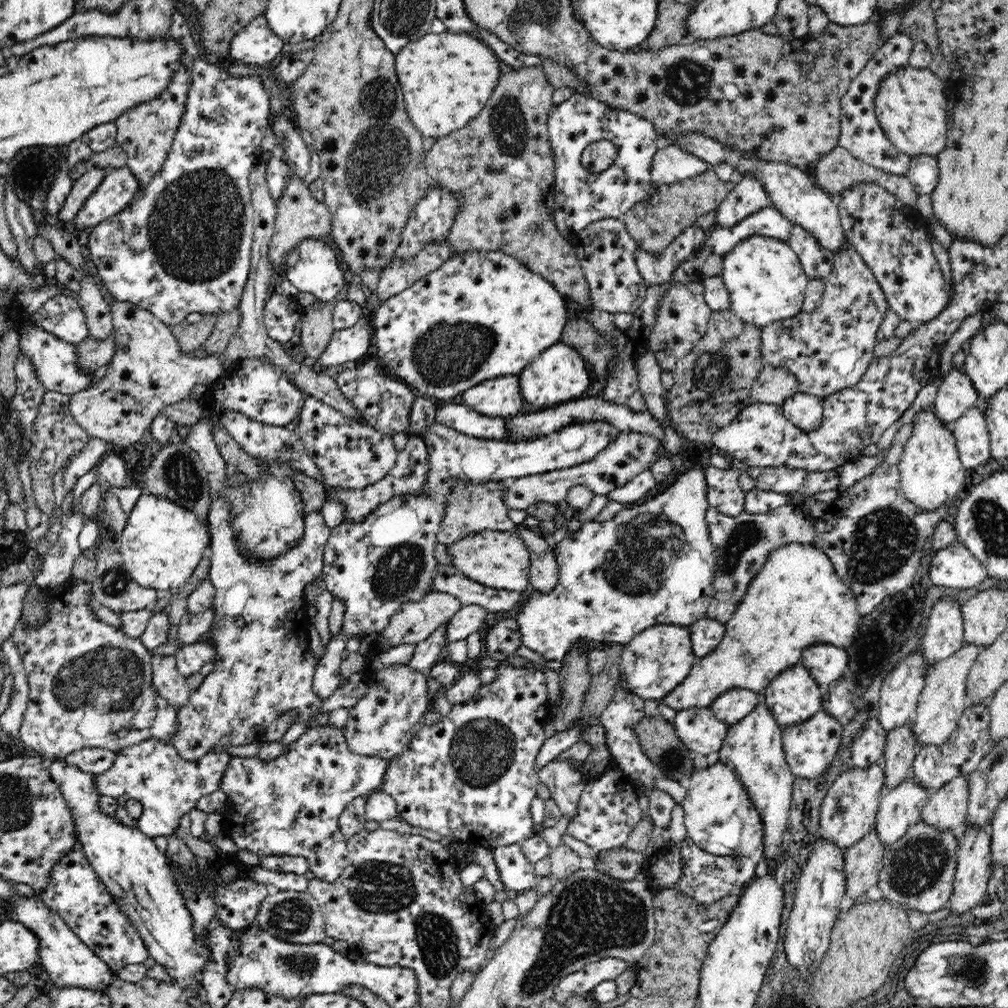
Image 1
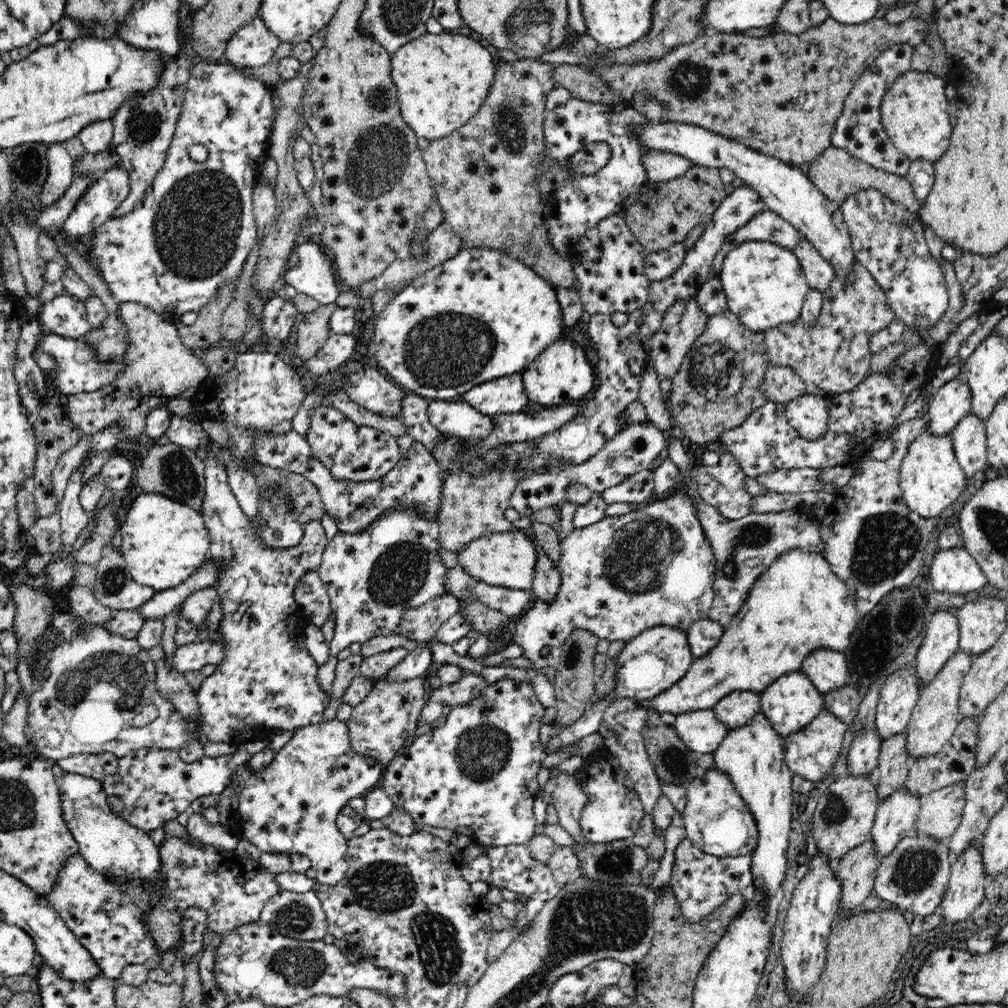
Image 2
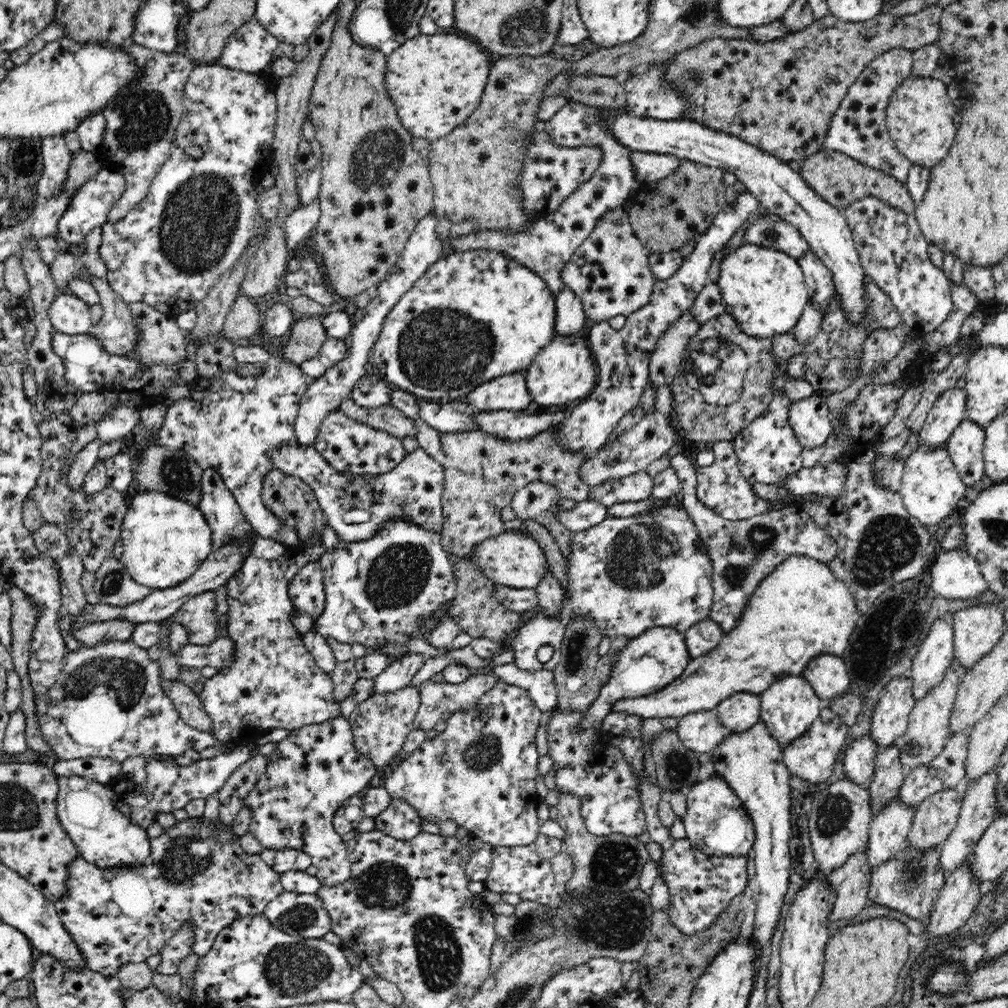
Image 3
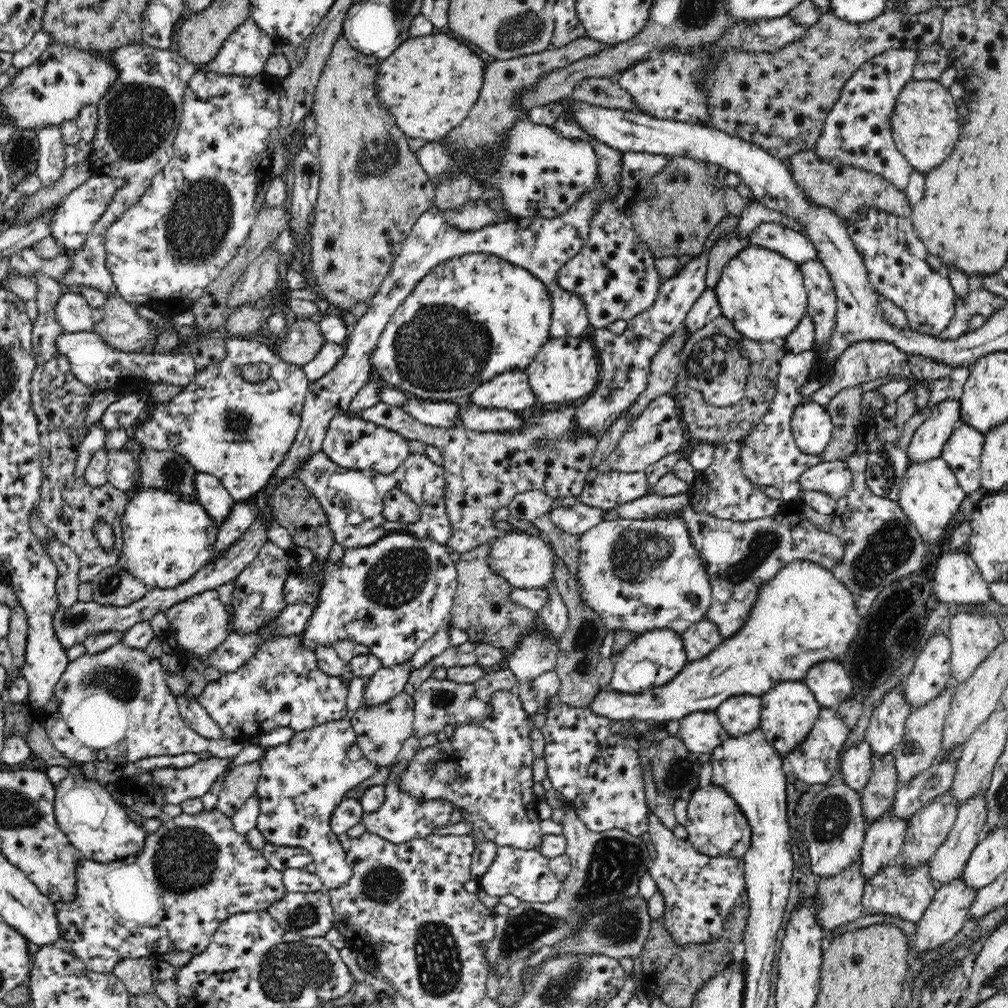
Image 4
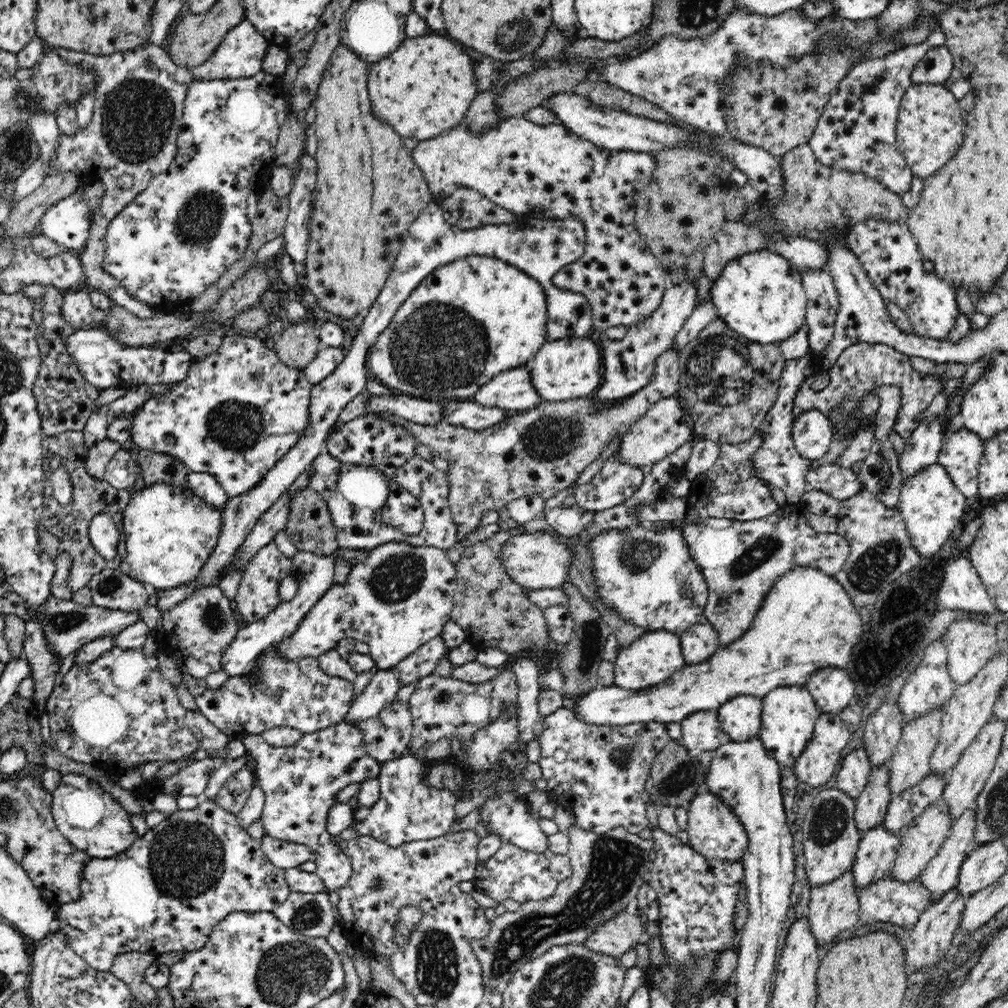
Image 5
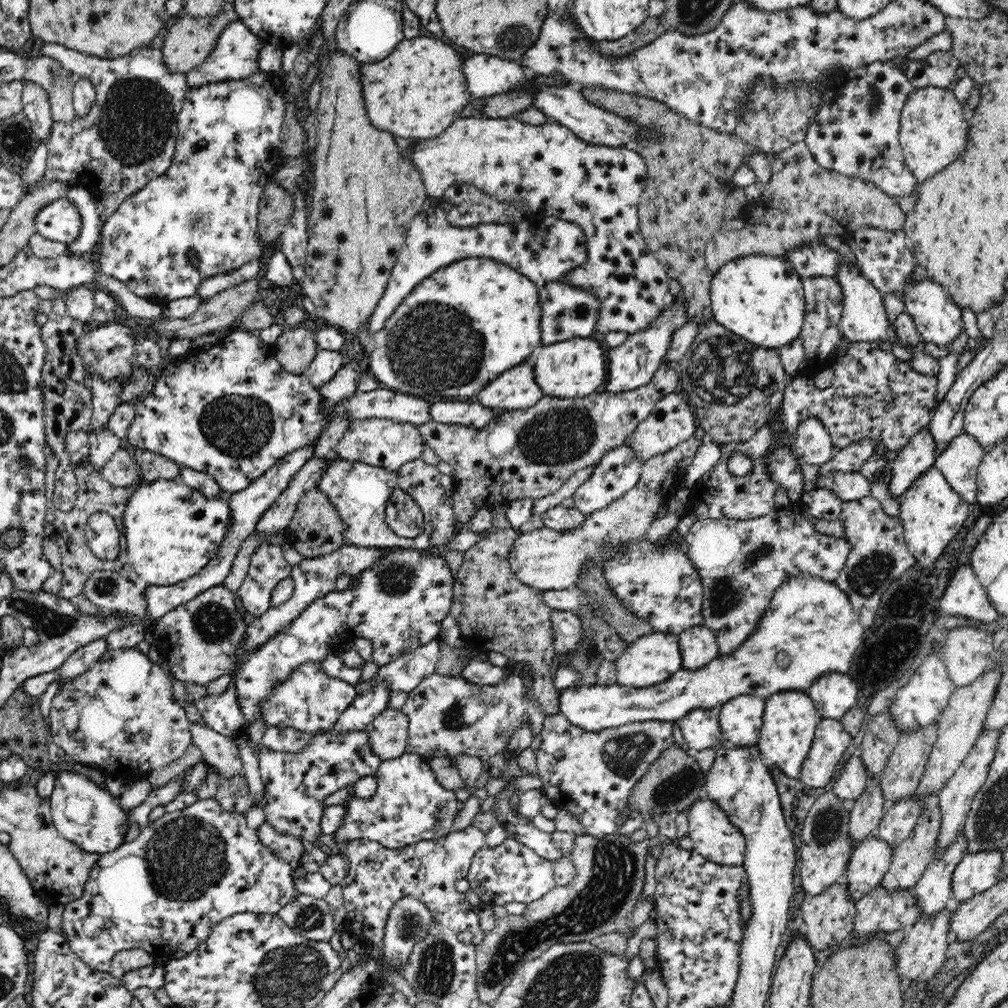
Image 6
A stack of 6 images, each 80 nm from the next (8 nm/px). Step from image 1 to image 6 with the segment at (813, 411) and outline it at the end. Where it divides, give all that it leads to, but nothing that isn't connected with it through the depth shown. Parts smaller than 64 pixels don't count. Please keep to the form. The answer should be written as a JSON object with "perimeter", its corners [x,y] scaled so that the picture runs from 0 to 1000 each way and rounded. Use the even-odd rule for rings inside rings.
{"perimeter":[[[802,415],[791,425],[786,448],[796,454],[800,461],[813,462],[825,456],[829,445],[815,419],[810,415]]]}

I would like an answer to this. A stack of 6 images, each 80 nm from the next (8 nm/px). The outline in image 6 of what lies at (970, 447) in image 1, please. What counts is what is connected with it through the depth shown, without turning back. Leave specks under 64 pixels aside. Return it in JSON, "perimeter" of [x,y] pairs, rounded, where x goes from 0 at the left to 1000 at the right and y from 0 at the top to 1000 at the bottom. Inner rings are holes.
{"perimeter":[[[960,431],[946,435],[931,451],[927,463],[933,466],[944,486],[958,498],[966,499],[969,490],[969,464],[978,447]]]}

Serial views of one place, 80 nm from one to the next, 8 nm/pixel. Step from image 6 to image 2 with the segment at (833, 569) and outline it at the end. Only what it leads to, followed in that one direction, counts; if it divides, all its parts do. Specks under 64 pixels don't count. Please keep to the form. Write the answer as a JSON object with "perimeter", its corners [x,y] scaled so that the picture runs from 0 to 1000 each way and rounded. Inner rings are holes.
{"perimeter":[[[643,355],[637,383],[635,383],[634,399],[637,399],[640,404],[642,416],[654,421],[654,424],[658,425],[659,430],[662,431],[663,439],[665,440],[663,440],[660,451],[673,463],[673,468],[678,478],[677,486],[681,488],[683,495],[689,502],[691,514],[694,521],[696,521],[698,531],[700,531],[702,538],[704,538],[704,543],[706,543],[706,548],[710,555],[707,577],[709,593],[707,594],[706,603],[703,605],[703,614],[721,624],[726,614],[732,609],[734,602],[740,597],[750,575],[762,565],[762,563],[774,551],[786,545],[794,545],[815,551],[818,554],[815,528],[813,528],[813,525],[812,526],[810,516],[804,514],[804,508],[802,508],[802,516],[798,514],[798,510],[794,510],[790,506],[762,508],[761,510],[746,509],[732,516],[723,516],[715,512],[706,502],[700,500],[690,487],[691,478],[688,473],[689,464],[687,463],[685,454],[679,447],[674,435],[670,433],[671,427],[668,423],[669,418],[664,407],[663,397],[660,397],[657,388],[655,388],[654,382],[656,378],[649,367],[649,362]]]}

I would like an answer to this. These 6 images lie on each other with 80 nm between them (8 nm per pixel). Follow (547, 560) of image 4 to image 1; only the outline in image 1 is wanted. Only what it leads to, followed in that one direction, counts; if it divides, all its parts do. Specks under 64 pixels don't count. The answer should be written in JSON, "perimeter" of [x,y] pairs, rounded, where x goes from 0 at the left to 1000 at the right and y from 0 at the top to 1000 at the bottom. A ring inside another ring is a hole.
{"perimeter":[[[478,527],[462,531],[443,543],[448,560],[462,573],[480,581],[504,586],[522,585],[526,573],[526,551],[523,540],[508,527]]]}

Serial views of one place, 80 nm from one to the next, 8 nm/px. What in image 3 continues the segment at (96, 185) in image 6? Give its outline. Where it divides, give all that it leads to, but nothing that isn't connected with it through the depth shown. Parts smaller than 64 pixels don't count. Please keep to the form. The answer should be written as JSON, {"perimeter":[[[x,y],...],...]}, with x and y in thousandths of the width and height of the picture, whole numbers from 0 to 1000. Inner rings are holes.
{"perimeter":[[[132,43],[119,49],[133,61],[135,79],[127,81],[100,109],[105,118],[105,129],[95,154],[101,160],[102,167],[117,171],[125,179],[123,190],[113,200],[103,221],[120,219],[145,196],[155,173],[169,155],[174,131],[184,109],[184,85],[194,66],[188,56],[174,51],[159,52]],[[101,223],[92,226],[84,236],[85,245],[82,251],[70,248],[65,252],[59,252],[51,262],[51,271],[56,284],[64,288],[66,282],[73,277],[87,279],[93,275],[106,276],[106,264],[100,257],[98,246],[101,235]]]}

